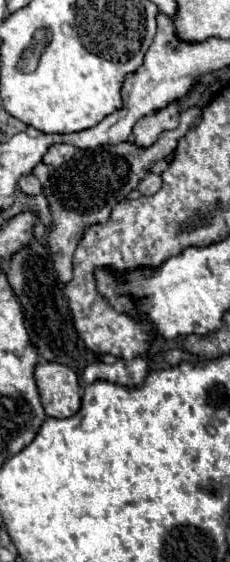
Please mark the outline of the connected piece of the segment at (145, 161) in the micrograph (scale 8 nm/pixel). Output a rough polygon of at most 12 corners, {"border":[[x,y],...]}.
{"border":[[201,108],[181,112],[151,148],[77,150],[43,186],[49,250],[73,276],[83,232],[175,150]]}

